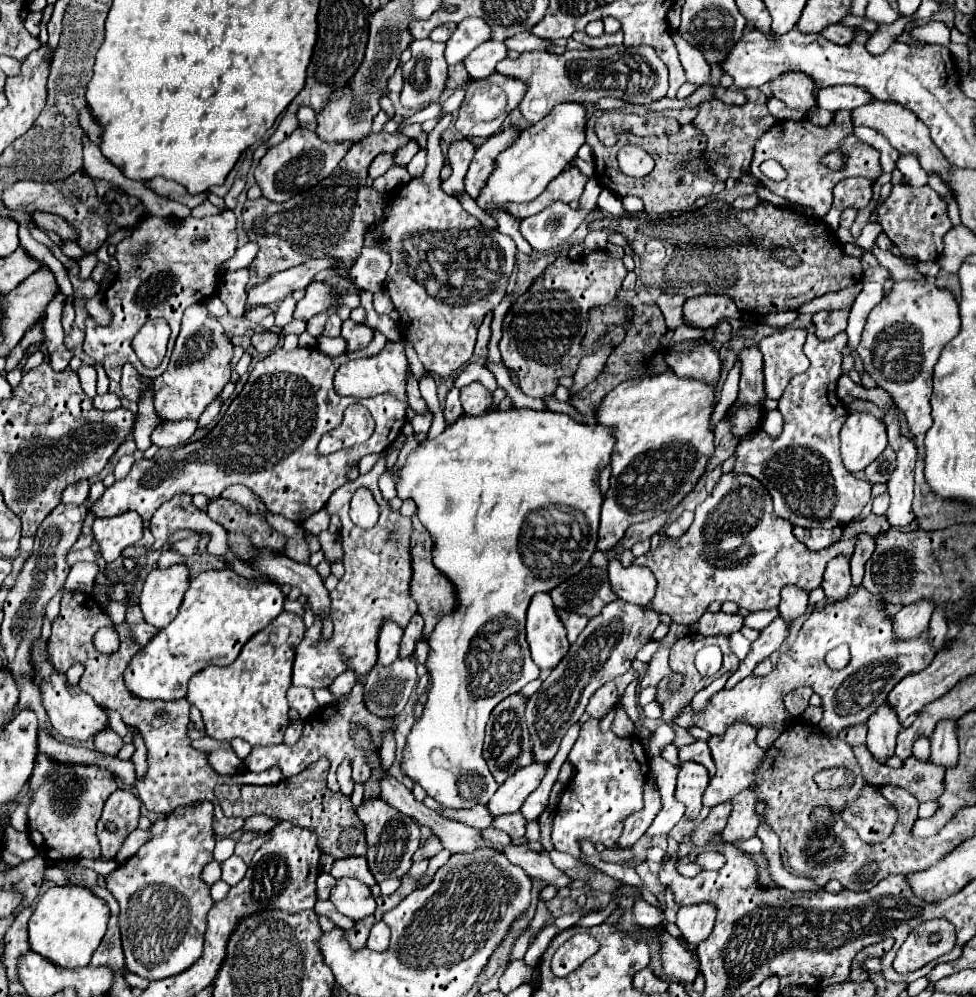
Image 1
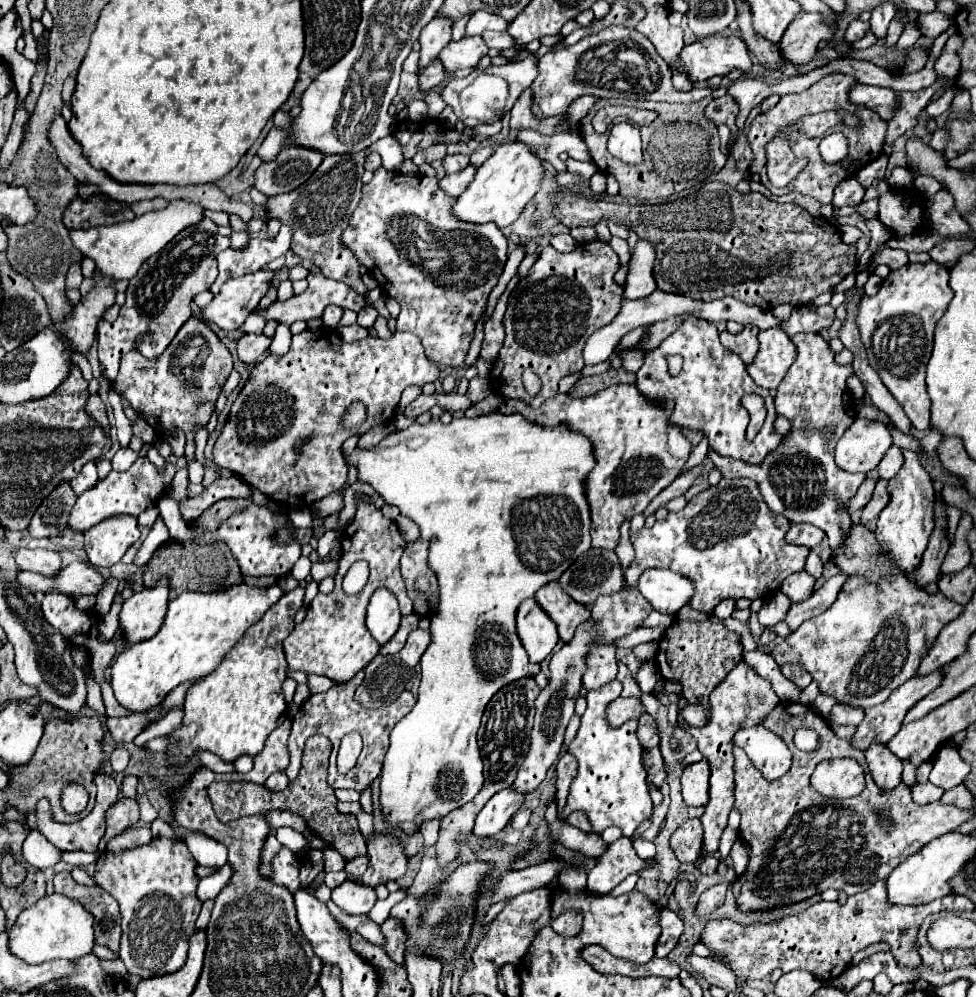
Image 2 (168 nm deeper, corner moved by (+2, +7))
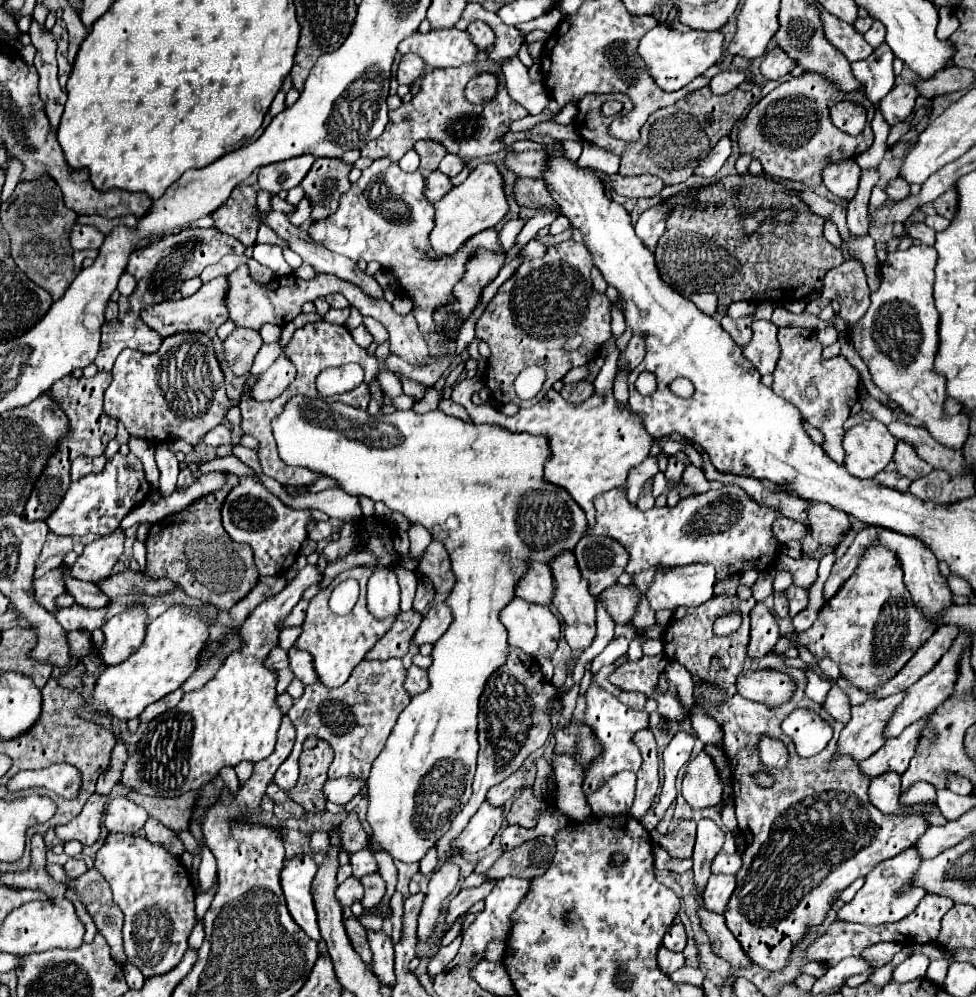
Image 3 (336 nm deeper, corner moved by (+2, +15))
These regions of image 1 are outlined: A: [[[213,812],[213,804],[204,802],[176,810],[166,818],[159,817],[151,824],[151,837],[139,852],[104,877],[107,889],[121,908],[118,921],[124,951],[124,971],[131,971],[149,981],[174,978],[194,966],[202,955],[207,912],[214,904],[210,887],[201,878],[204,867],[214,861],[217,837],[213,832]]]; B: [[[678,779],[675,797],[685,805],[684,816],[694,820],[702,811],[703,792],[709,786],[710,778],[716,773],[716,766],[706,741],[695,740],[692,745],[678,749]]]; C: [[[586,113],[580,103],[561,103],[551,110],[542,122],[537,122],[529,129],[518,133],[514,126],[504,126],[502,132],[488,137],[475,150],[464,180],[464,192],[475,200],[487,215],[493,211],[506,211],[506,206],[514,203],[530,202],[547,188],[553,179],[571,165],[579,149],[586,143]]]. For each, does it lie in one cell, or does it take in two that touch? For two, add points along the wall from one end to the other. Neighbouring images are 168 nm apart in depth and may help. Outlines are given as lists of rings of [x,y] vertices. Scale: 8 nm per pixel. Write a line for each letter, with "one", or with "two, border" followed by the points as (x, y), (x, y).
A: one
B: two, border (681, 764), (687, 760), (698, 762), (708, 771), (710, 777)
C: two, border (518, 133), (511, 144), (494, 159), (491, 170), (475, 199)

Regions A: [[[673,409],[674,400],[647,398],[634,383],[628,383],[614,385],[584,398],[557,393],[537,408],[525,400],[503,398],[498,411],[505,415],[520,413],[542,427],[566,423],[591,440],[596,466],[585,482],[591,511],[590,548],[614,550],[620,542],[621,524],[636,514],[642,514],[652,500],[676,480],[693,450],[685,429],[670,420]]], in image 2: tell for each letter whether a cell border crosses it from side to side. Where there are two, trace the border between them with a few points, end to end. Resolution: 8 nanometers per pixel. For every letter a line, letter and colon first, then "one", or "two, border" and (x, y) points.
A: one

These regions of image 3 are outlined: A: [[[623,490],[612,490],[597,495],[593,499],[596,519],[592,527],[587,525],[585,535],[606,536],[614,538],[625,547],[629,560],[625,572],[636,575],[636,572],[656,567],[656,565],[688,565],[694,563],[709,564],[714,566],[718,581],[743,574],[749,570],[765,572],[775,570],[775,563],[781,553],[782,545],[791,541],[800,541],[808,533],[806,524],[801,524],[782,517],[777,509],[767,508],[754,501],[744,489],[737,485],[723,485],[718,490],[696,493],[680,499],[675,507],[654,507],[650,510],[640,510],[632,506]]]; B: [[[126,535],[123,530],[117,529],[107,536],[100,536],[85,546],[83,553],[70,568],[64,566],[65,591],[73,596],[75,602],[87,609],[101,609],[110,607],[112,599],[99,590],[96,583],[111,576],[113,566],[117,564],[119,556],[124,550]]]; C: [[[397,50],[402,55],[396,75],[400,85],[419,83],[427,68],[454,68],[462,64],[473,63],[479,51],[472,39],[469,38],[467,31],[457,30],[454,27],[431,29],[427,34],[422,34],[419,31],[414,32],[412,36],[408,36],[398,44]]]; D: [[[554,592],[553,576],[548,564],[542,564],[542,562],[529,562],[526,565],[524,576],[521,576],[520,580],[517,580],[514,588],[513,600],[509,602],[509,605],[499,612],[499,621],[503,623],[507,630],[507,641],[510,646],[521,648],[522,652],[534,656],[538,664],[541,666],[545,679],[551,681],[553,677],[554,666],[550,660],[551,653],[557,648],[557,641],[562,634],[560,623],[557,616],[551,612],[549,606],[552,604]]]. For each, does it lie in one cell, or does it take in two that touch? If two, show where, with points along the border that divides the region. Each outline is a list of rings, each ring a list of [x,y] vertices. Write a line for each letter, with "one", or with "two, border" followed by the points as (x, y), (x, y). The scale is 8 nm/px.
A: two, border (781, 517), (771, 525), (772, 534), (781, 545)
B: two, border (70, 568), (69, 574), (71, 576), (95, 583)
C: two, border (402, 55), (414, 52), (427, 67)
D: two, border (516, 598), (540, 603), (548, 607)

